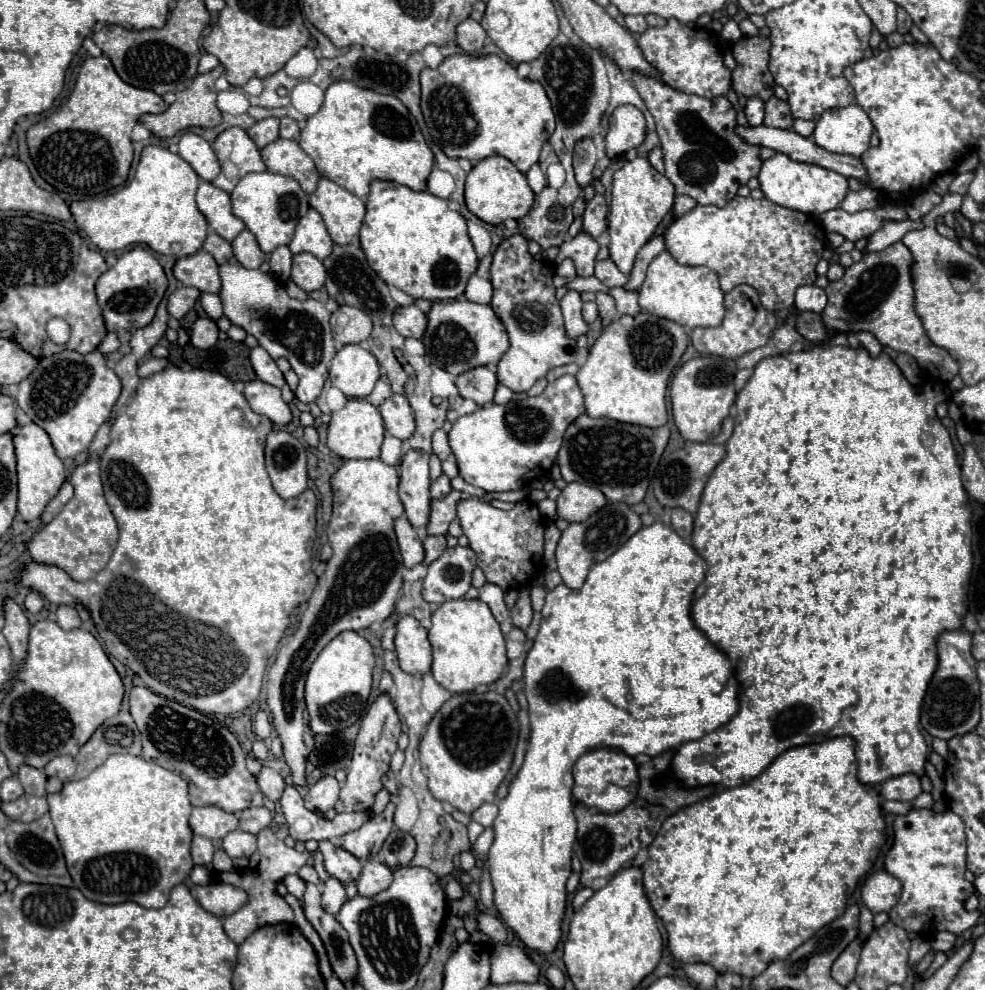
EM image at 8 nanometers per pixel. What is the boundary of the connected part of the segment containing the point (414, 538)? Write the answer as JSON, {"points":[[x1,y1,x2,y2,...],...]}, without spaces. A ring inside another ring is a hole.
{"points":[[406,516,396,518,394,532,396,532,396,538,398,538,398,546,400,546,404,566,412,568,412,566,420,564,424,560,424,546,422,546,422,540,418,538,416,530,406,520]]}

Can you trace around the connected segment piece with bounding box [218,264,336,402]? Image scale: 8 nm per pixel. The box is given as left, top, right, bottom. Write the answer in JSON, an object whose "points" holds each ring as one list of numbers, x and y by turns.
{"points":[[240,264,220,266,220,280,222,288,218,296,222,300,224,316,234,326,240,326,246,330,246,334,254,336,274,360,286,358,300,378,296,398,300,402,314,402,322,392,330,362,336,354,328,324,330,312,324,308,324,304,314,298,304,302,294,300,272,274,264,274,262,270,248,270]]}

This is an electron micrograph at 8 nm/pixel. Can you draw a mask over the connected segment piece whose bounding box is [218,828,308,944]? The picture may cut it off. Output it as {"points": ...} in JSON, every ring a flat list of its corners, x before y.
{"points":[[270,828,262,830,258,834,258,850,256,854,250,858,250,868,244,870,232,870,232,872,222,872,218,874,220,882,232,884,232,886,240,886,248,892,250,900,246,906,242,906,242,910,238,910,236,914,224,918,224,930,226,934,236,942,242,944,256,928,266,926,266,924,278,924,278,922,294,922,294,912,292,908,286,904,286,900,282,896,278,896,276,890,276,882,280,882,286,874,296,874,304,864,306,864,306,854,308,852,296,852,294,848,288,848,282,840,278,840,274,836,274,832]]}

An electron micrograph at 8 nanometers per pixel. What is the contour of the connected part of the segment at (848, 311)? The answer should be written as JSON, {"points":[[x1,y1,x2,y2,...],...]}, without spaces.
{"points":[[902,242,888,246,882,252,868,252,860,262,846,268,844,276,826,286,828,306,822,312,822,322,830,336,848,332,870,332,882,346,910,354,918,366,934,374,940,382,950,382,958,374,958,362,944,350,934,346,914,310,914,288,910,278,912,254]]}

